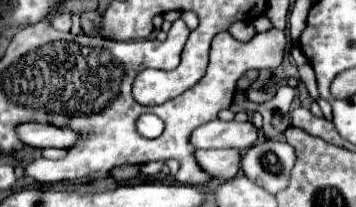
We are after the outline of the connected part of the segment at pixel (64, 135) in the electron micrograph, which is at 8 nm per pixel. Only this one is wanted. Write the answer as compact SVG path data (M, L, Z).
M37 122L17 126L17 134L19 134L21 142L35 146L35 148L71 148L77 142L81 142L83 138L87 138L85 134L73 132L69 128L37 124Z

